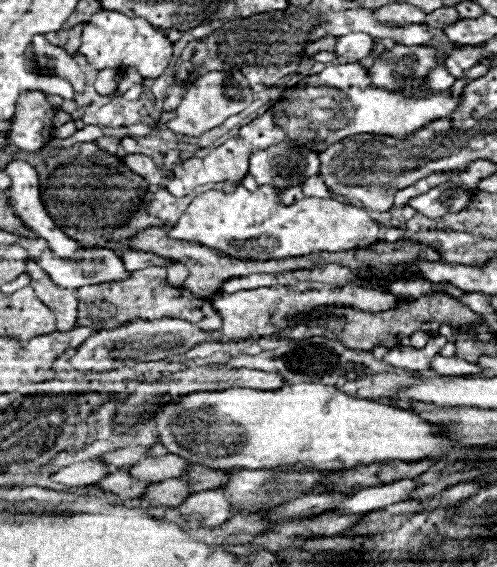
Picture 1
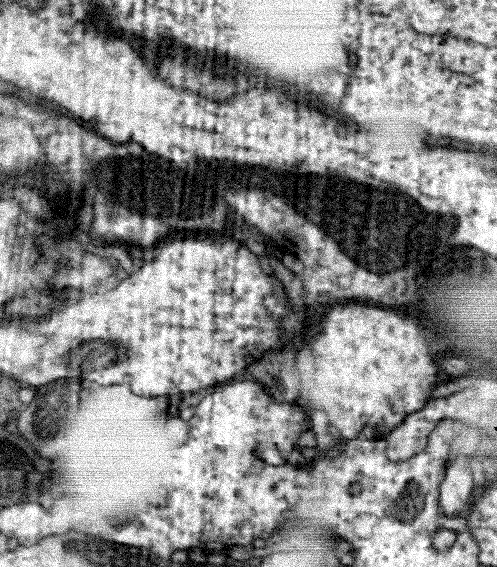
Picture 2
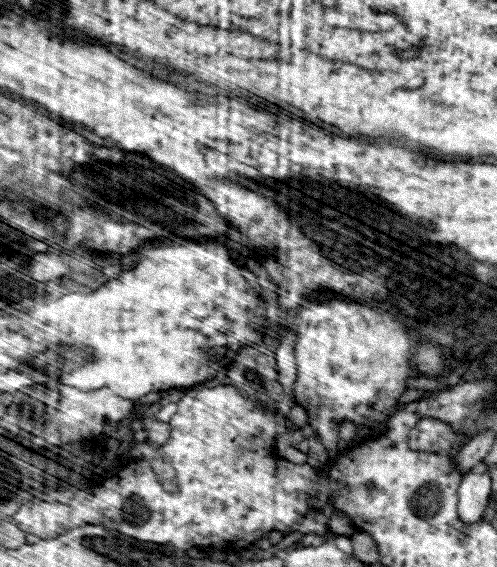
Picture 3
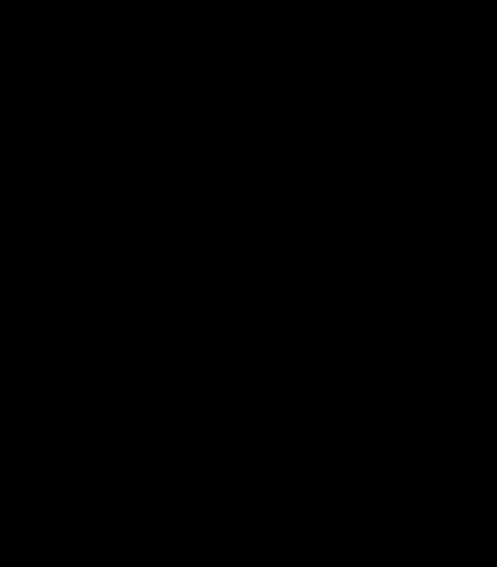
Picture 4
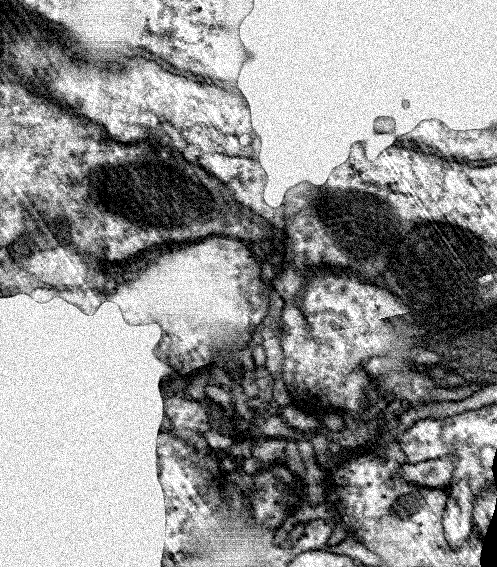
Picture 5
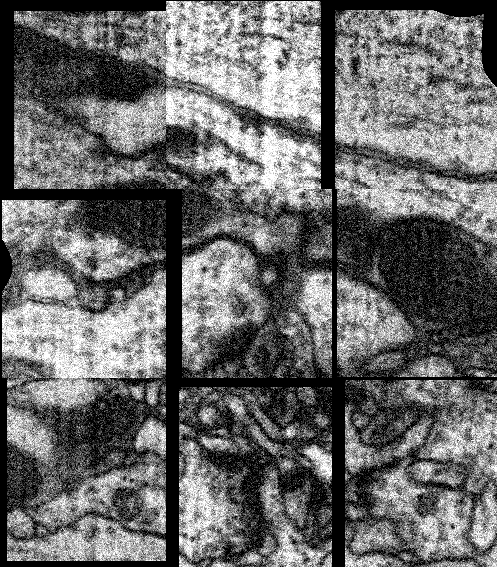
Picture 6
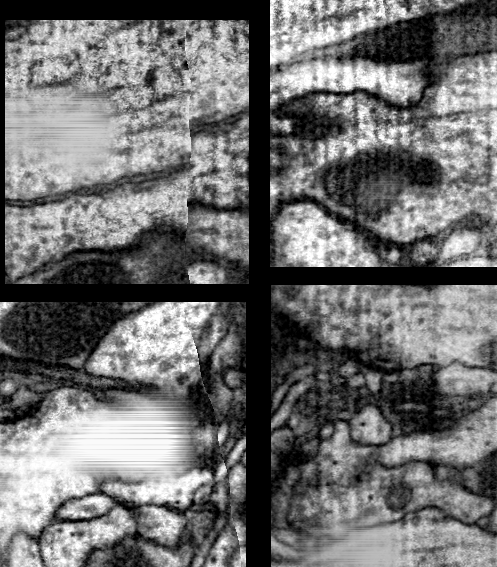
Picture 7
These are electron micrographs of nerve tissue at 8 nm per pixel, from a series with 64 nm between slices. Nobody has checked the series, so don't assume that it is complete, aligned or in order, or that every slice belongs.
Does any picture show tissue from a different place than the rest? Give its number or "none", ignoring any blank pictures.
1

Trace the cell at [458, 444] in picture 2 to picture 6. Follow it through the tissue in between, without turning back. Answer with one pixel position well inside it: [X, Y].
[449, 475]

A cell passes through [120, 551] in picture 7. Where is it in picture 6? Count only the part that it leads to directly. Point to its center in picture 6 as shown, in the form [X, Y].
[369, 534]

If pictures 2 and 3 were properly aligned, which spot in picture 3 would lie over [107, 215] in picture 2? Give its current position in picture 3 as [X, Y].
[87, 217]

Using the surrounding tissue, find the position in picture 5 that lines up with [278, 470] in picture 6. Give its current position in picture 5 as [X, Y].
[251, 466]

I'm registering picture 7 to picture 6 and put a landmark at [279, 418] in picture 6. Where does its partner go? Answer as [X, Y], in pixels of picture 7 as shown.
[225, 411]

